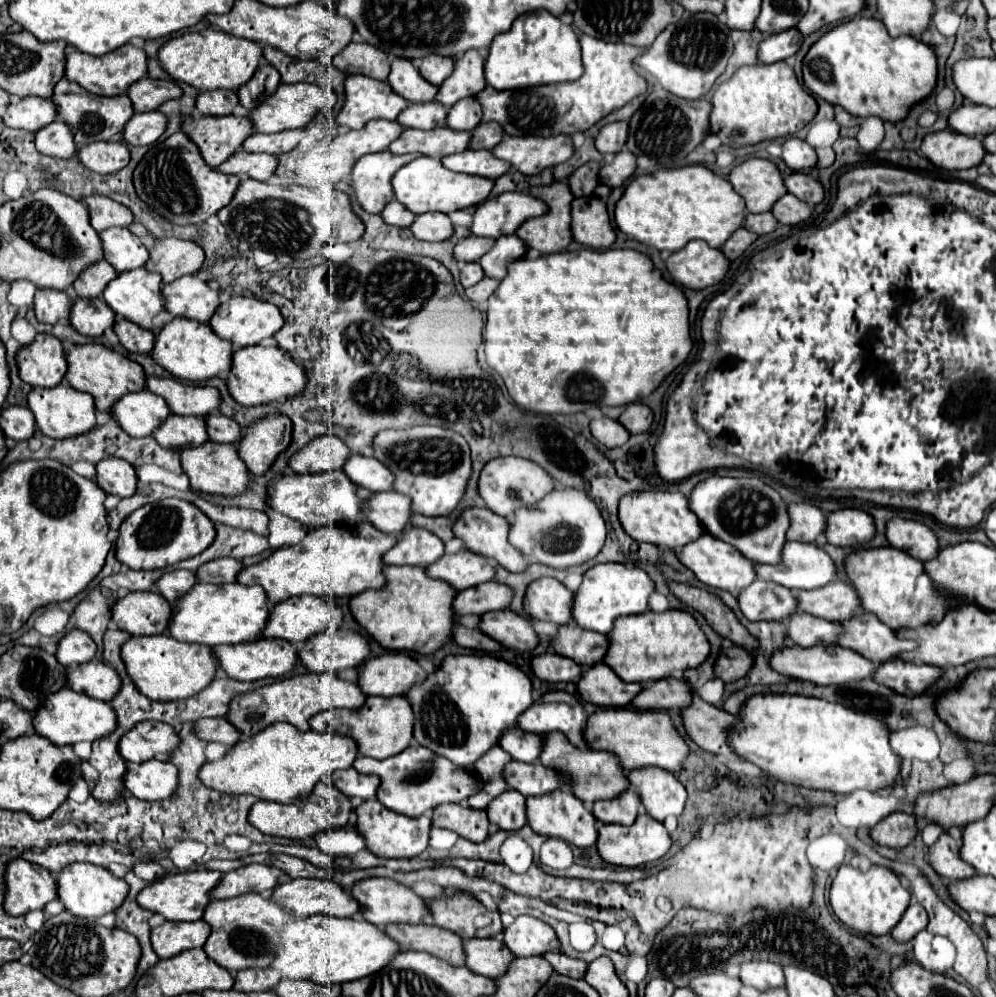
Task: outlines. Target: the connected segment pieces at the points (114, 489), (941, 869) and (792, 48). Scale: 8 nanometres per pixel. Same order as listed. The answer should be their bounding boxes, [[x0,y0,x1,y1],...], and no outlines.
[[95,458,137,498],[929,832,975,880],[759,28,803,64]]

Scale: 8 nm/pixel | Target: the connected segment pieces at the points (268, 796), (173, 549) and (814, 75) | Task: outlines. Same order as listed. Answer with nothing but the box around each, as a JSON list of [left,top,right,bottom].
[[199,724,357,804],[115,498,215,570],[803,18,937,120]]

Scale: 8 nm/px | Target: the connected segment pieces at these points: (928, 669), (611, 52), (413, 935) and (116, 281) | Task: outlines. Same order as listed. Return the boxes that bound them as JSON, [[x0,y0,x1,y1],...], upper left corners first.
[[873,658,941,696],[477,34,647,138],[385,924,465,966],[103,268,165,330]]

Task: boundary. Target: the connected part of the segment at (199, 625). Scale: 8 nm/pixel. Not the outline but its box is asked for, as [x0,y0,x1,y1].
[167,582,269,648]

